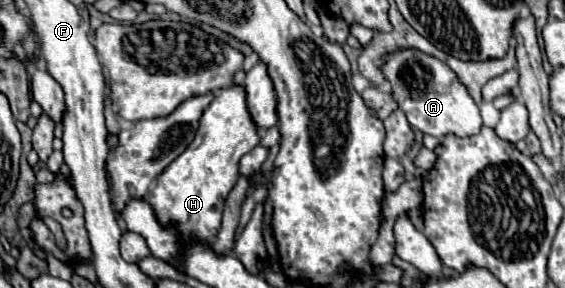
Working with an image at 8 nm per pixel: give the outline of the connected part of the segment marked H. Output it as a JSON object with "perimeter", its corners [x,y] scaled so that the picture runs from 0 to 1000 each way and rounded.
{"perimeter":[[[405,299],[384,319],[381,347],[356,403],[352,451],[331,521],[310,549],[278,618],[260,701],[285,785],[313,785],[320,840],[373,847],[391,785],[391,743],[405,660],[423,618],[423,556],[462,486],[434,354],[430,299]]]}

